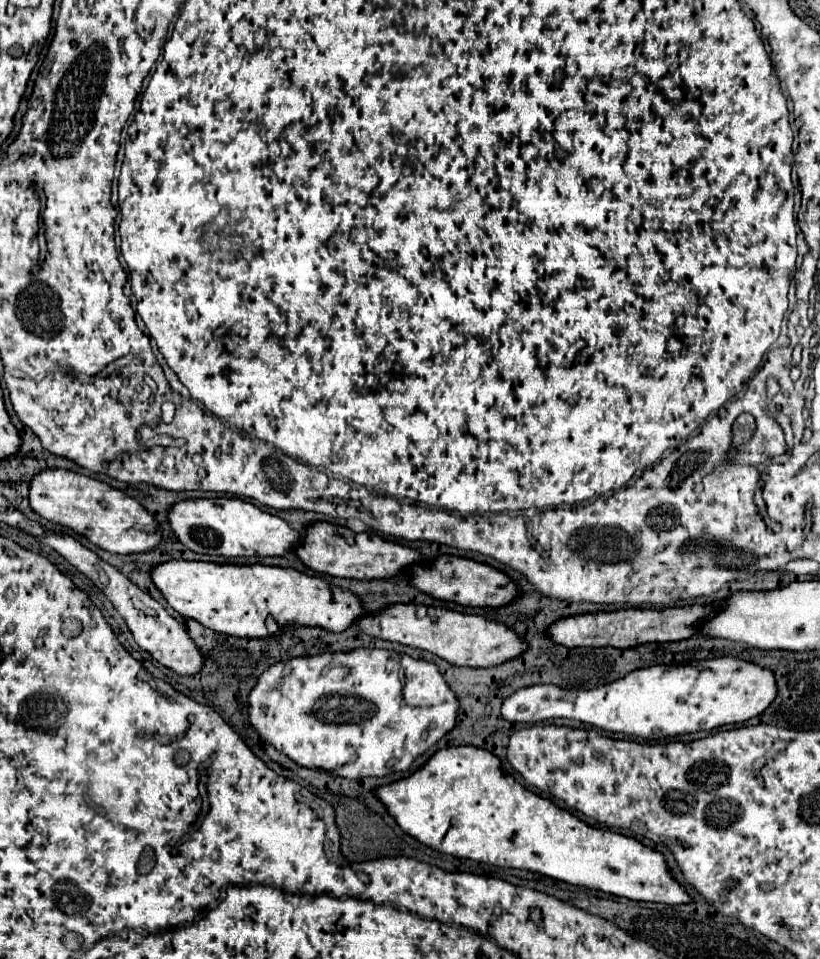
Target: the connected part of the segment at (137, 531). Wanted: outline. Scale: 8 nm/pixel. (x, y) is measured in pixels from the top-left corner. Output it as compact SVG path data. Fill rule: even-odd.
M44 469L42 473L36 473L30 481L28 499L30 499L30 507L40 517L52 523L60 523L84 535L90 543L110 553L128 555L128 553L150 551L162 538L160 532L144 531L146 525L154 523L154 517L136 499L128 497L120 489L110 487L104 481L90 479L70 469Z

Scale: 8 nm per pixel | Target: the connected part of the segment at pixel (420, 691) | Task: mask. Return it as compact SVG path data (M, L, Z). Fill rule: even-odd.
M354 649L346 653L318 653L310 657L294 657L288 661L274 663L268 667L256 681L254 689L248 695L248 717L250 725L258 731L258 735L270 743L276 751L288 755L292 761L296 761L302 767L308 769L324 769L324 771L334 771L334 775L348 777L348 779L362 779L362 777L384 777L388 773L396 771L408 771L412 761L422 755L430 745L438 743L456 723L456 713L458 713L458 701L452 689L446 685L444 677L440 675L438 667L432 663L426 663L422 659L412 659L410 655L402 655L396 651L388 649Z

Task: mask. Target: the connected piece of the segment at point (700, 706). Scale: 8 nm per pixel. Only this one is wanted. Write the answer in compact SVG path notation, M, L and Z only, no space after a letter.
M716 657L672 667L642 667L622 679L588 691L568 691L558 685L530 685L504 699L500 711L502 719L510 723L532 725L568 717L610 733L624 733L642 739L664 739L748 721L760 715L770 701L774 701L774 697L774 675L768 669L736 657Z

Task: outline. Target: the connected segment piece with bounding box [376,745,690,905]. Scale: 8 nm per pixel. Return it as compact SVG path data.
M446 747L438 749L418 771L376 789L378 801L384 803L388 813L396 819L404 833L418 839L420 843L460 859L472 859L498 867L514 867L534 871L552 879L580 885L594 891L612 893L634 901L656 901L656 903L688 903L690 897L682 885L670 875L664 857L644 847L632 837L594 829L568 811L556 807L550 799L544 799L526 787L522 787L512 775L502 773L500 759L486 749L478 747Z

